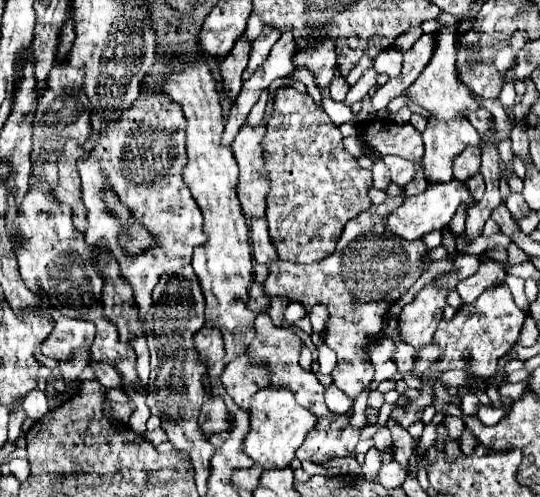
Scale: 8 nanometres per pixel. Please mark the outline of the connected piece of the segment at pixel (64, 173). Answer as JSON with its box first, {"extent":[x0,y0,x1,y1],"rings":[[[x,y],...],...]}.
{"extent":[55,139,87,231],"rings":[[[73,139],[67,141],[63,155],[57,161],[59,167],[59,183],[55,187],[55,197],[61,203],[67,203],[73,211],[73,225],[77,231],[87,229],[87,217],[85,217],[85,207],[81,201],[81,181],[79,181],[79,171],[77,171],[77,159],[83,157],[85,151],[81,145],[77,145]]]}

